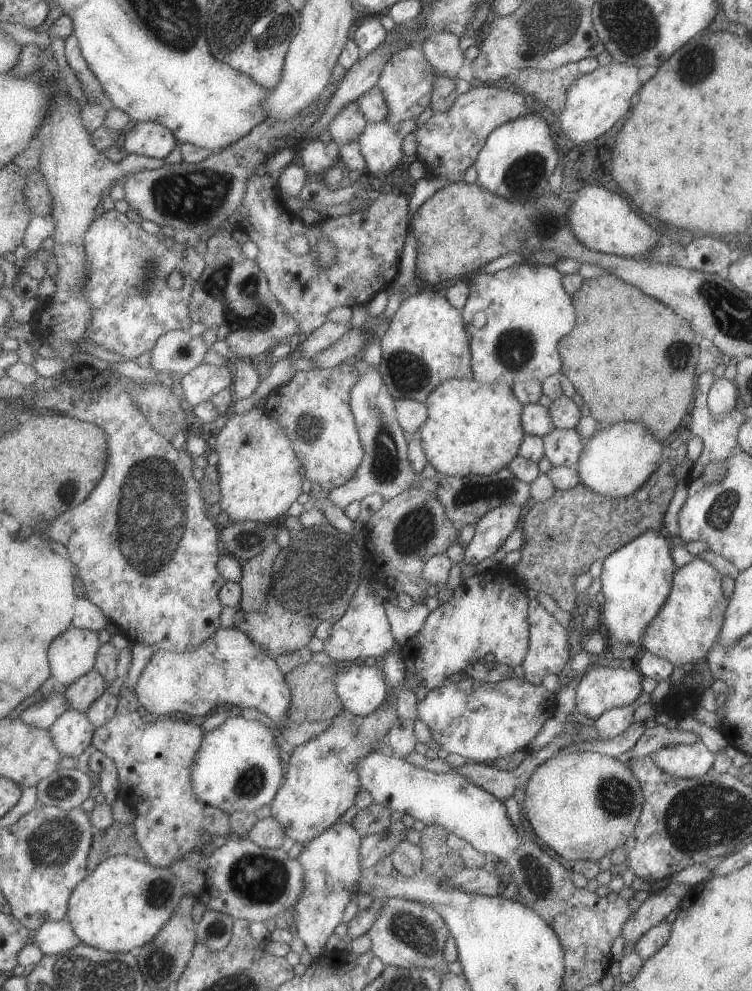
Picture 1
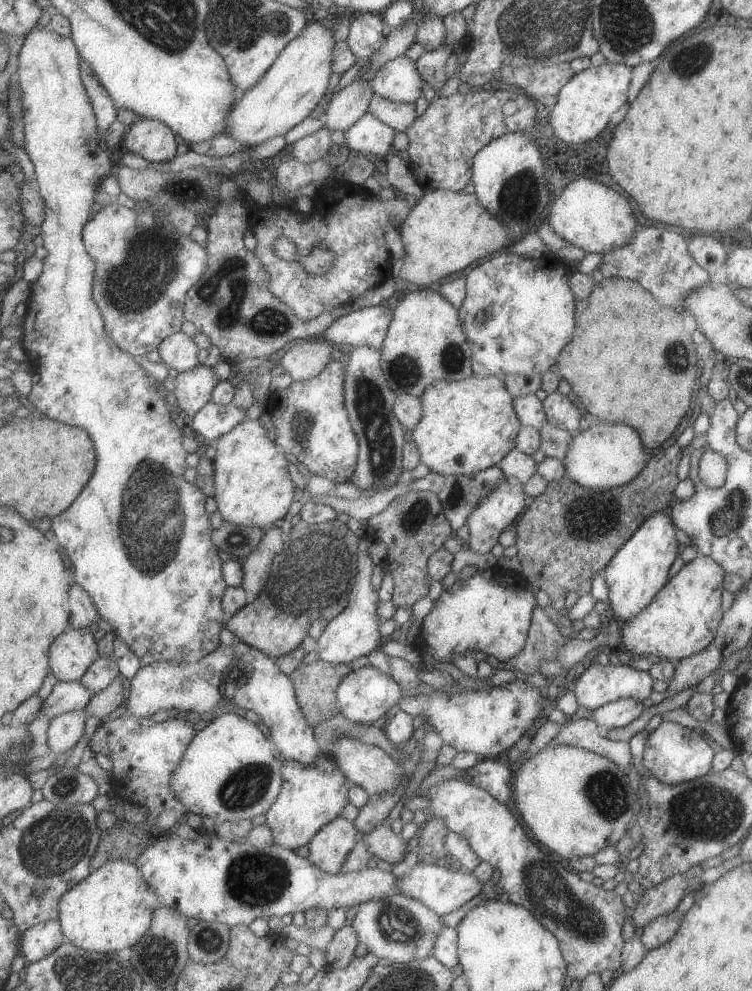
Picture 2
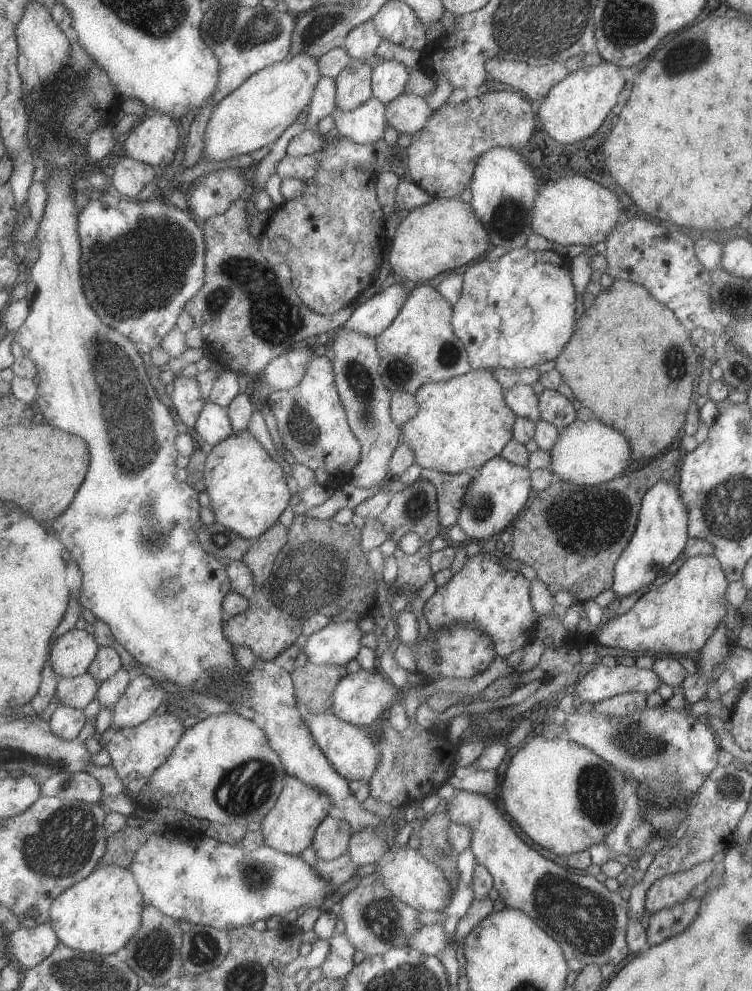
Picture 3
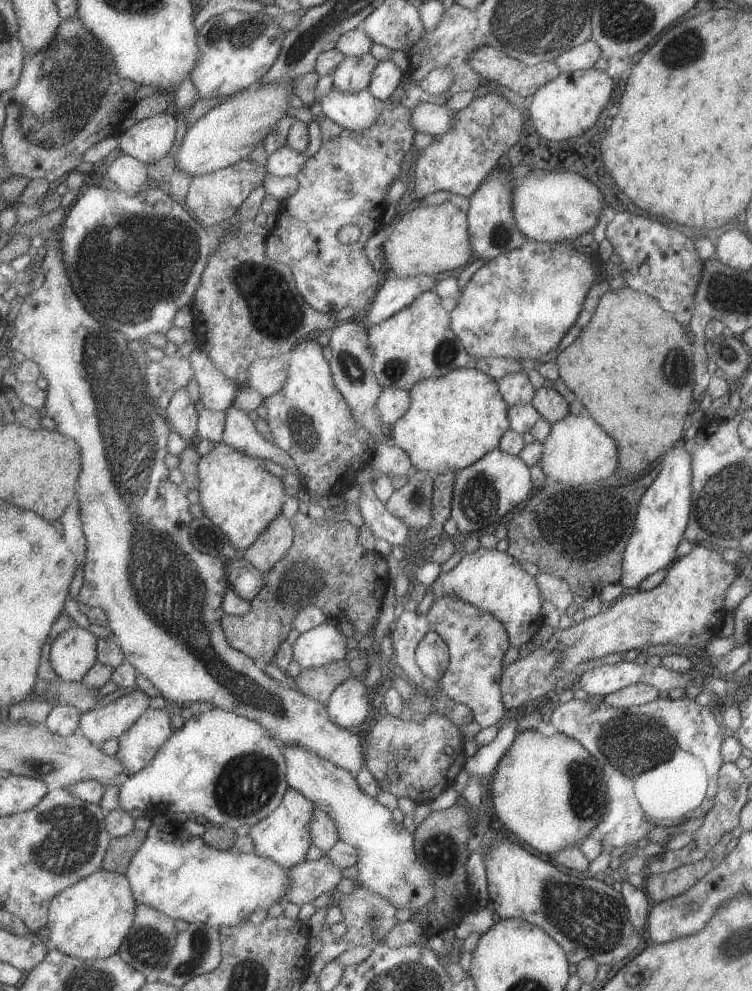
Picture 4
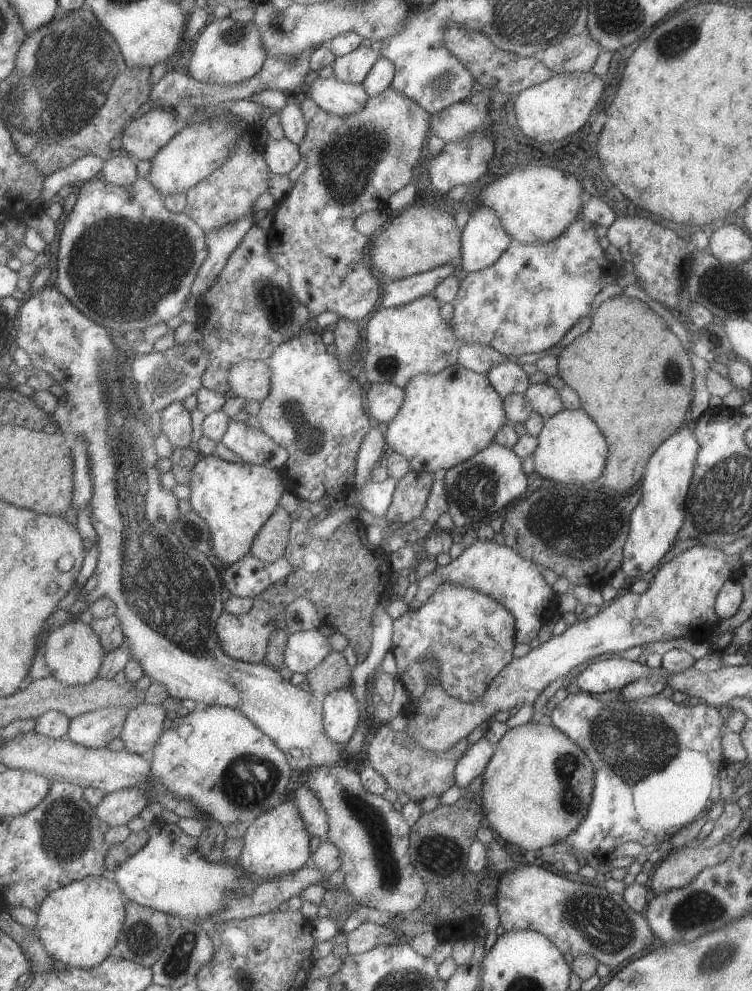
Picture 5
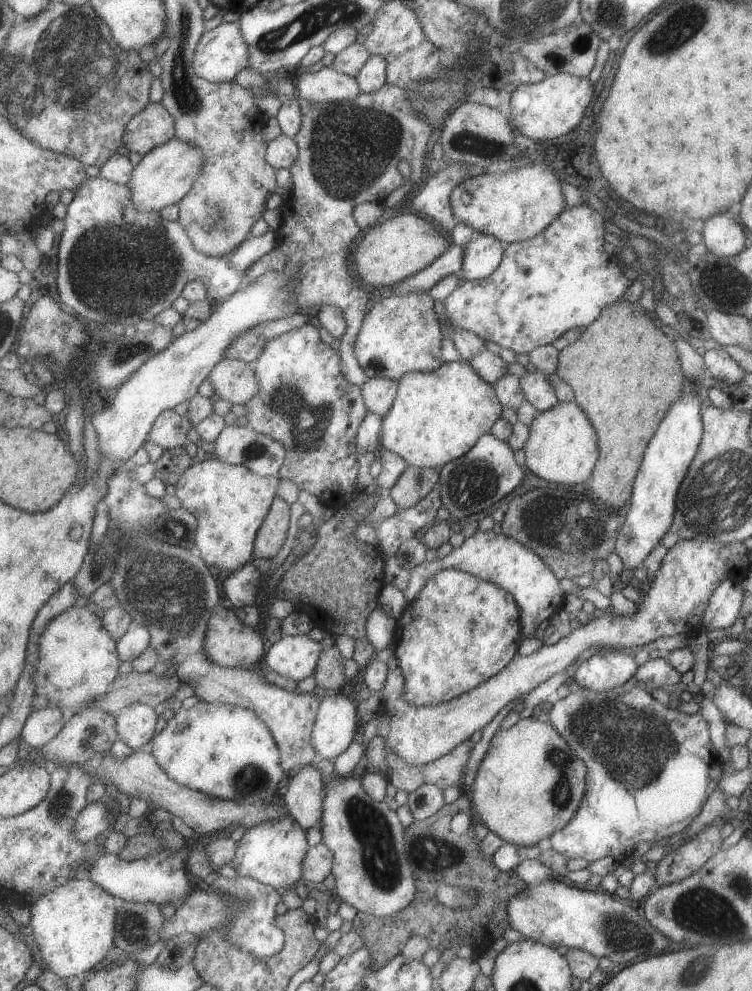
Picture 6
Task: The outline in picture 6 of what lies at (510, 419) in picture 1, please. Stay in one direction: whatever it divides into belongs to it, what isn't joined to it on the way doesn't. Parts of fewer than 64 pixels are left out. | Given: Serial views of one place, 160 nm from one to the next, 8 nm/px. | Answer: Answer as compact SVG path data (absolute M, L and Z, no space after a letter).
M463 360L445 362L435 372L408 372L399 381L396 401L384 418L382 447L402 456L410 466L440 470L447 463L467 455L482 436L492 432L503 414L503 406L494 384L486 381L471 363Z

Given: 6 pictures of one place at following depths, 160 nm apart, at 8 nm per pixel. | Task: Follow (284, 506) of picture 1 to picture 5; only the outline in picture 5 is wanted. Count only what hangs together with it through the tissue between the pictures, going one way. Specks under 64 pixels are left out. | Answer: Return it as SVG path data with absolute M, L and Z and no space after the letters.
M216 454L202 455L195 465L189 500L208 523L214 540L213 555L225 564L236 563L253 552L257 535L280 506L286 484L282 470L253 463L233 463Z

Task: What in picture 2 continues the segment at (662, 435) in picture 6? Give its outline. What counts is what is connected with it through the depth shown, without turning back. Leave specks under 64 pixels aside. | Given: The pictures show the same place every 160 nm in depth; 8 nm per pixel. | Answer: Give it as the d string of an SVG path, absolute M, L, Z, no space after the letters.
M667 511L649 515L609 559L607 566L602 568L601 575L608 590L607 604L612 621L622 624L639 614L667 582L669 566L677 556L675 554L681 550L675 529Z

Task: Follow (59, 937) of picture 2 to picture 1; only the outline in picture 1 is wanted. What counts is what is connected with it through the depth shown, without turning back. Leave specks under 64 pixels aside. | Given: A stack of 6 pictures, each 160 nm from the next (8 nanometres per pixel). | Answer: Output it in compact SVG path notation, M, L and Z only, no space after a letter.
M69 918L45 923L38 931L33 932L33 940L41 948L43 955L61 954L82 943Z

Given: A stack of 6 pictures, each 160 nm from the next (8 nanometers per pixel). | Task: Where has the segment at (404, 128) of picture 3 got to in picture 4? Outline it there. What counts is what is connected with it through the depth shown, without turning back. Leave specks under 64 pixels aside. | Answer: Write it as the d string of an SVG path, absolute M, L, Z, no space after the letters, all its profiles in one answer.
M421 103L412 112L412 125L417 132L433 136L444 135L453 128L456 112L447 106L435 103Z

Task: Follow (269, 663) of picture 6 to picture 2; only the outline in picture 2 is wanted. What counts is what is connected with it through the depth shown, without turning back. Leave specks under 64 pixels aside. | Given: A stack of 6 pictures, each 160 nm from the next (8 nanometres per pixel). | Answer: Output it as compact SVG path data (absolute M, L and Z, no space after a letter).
M361 545L358 562L356 586L350 596L349 606L327 625L323 636L317 640L319 658L330 663L349 665L353 660L357 660L361 656L368 656L379 649L386 640L381 632L383 623L377 614L381 600L371 584L376 562L371 558L367 547Z

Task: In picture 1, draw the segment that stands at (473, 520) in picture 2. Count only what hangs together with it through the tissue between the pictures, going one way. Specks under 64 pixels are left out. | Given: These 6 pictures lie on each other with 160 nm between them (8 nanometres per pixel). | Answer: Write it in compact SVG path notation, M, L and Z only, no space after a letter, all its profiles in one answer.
M504 505L489 512L476 525L476 534L466 546L466 563L477 566L503 549L517 530L519 520L521 506L518 505Z

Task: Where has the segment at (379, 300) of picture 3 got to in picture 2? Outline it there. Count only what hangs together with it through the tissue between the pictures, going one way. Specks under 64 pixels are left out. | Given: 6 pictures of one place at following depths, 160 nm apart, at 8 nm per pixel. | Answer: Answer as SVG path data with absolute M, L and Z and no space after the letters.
M386 305L365 307L339 318L324 332L321 340L334 343L335 346L370 346L381 351L393 319L394 310L390 310Z

